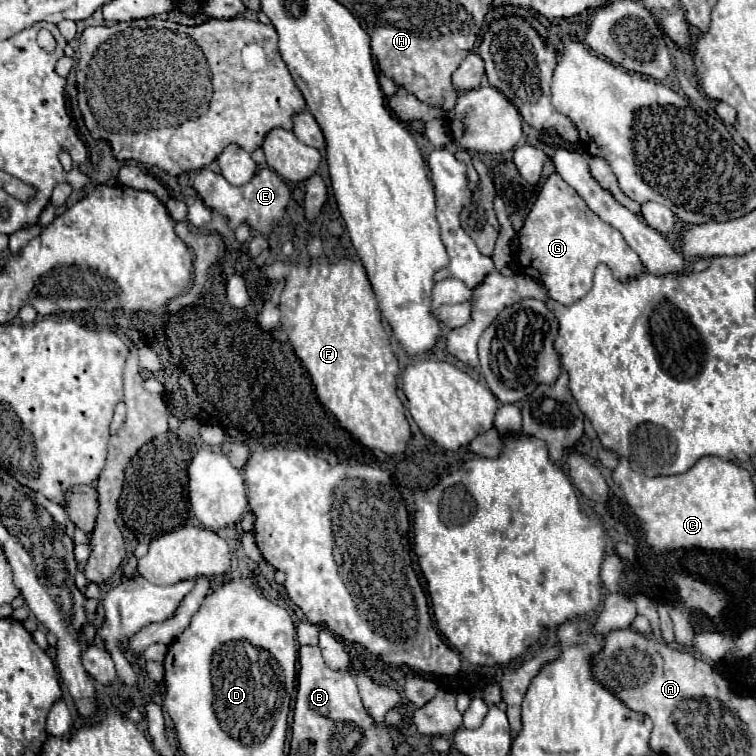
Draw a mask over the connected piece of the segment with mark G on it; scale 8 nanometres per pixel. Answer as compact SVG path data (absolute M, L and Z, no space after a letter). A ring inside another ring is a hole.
M553 173L545 181L533 209L525 219L523 233L519 235L517 267L523 271L523 275L541 281L551 299L569 305L589 293L593 273L599 263L607 265L621 283L627 283L643 273L641 259L627 245L621 233L591 213L575 189Z

